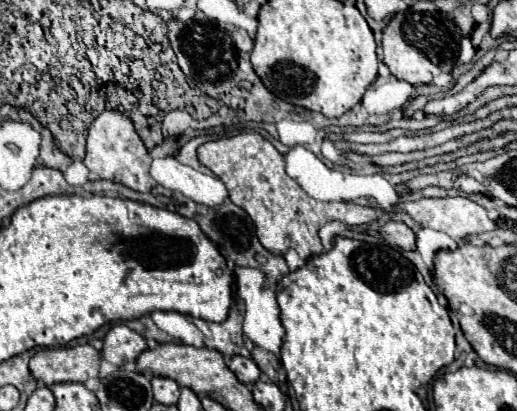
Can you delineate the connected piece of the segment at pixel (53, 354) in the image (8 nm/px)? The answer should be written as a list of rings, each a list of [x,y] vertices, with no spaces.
[[[88,344],[38,350],[30,358],[32,376],[46,386],[58,382],[86,382],[98,376],[100,352]]]

